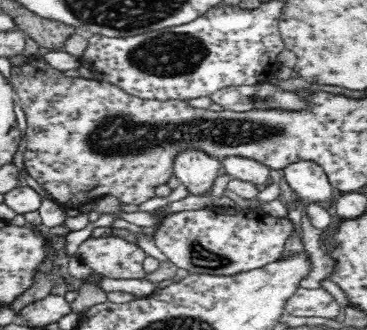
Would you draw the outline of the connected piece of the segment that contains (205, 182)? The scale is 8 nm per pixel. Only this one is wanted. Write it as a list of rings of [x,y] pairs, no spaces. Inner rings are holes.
[[[186,147],[174,155],[172,171],[192,194],[201,195],[213,187],[217,172],[222,168],[218,158],[202,149]]]

